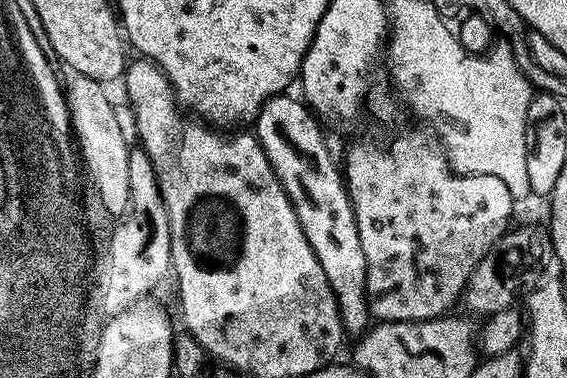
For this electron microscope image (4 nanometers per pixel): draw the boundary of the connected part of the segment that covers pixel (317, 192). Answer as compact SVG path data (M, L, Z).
M289 95L271 96L261 105L255 117L255 135L271 170L289 195L299 226L311 250L319 258L319 266L323 266L323 274L327 274L327 282L337 299L342 329L346 333L361 334L370 327L371 313L369 297L365 295L367 262L363 242L359 242L353 203L345 190L338 161L337 164L333 161L325 145L322 121L310 111L304 99Z

